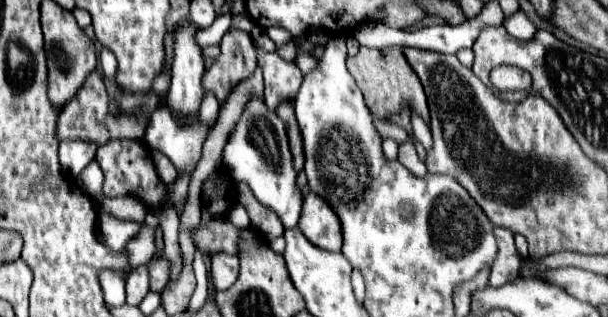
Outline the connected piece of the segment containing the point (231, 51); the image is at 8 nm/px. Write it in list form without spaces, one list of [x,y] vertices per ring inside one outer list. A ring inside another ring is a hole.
[[[227,31],[219,43],[221,53],[203,75],[203,93],[209,91],[223,105],[229,93],[257,69],[255,47],[249,33]]]

